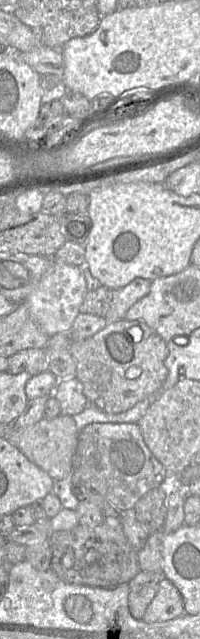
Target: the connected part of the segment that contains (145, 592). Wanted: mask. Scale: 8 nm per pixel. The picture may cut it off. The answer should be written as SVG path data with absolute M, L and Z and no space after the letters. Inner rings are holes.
M141 570L129 583L128 607L131 615L142 620L164 576Z

